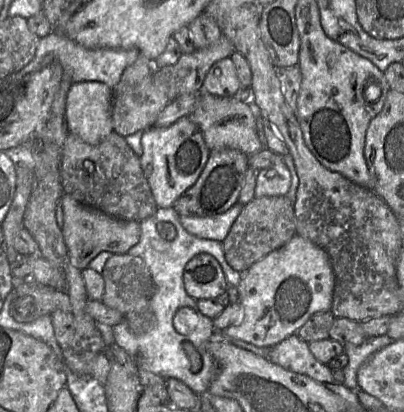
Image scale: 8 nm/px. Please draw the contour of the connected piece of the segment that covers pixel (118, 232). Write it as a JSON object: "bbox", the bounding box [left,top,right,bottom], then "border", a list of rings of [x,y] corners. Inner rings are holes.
{"bbox":[61,193,140,270],"border":[[[66,193],[61,196],[61,205],[63,210],[62,233],[68,257],[71,263],[80,270],[88,268],[91,260],[102,251],[112,254],[127,253],[139,241],[140,222],[116,219],[98,209],[79,203]]]}

